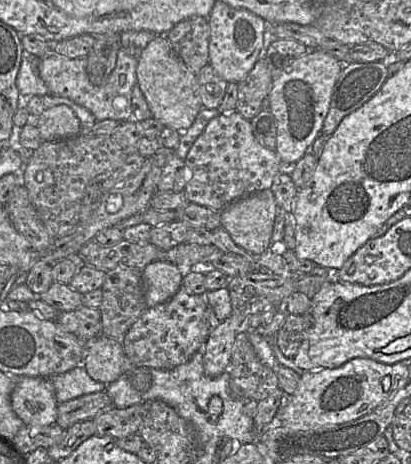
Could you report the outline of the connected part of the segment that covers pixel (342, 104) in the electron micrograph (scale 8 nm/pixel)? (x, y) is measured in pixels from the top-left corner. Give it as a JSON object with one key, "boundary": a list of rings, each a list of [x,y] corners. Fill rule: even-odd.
{"boundary":[[[382,61],[344,64],[331,96],[321,133],[330,136],[342,119],[374,96],[389,77]]]}

